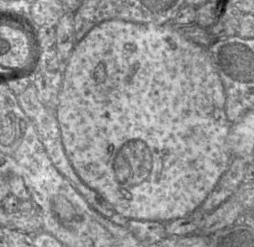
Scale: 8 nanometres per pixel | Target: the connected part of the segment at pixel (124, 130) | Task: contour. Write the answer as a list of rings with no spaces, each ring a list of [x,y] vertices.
[[[120,19],[103,21],[76,43],[66,64],[62,66],[62,77],[59,103],[54,114],[59,124],[65,155],[81,181],[110,204],[120,218],[167,223],[185,217],[202,205],[228,169],[231,152],[227,146],[227,136],[232,123],[225,111],[224,86],[208,48],[185,38],[172,23],[140,24]]]

